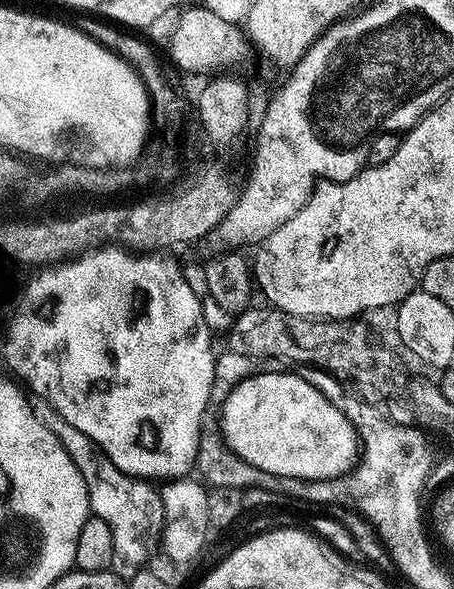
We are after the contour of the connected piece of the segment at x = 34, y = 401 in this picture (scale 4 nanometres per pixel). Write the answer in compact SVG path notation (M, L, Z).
M33 396L30 401L36 417L62 443L62 447L74 459L74 467L82 471L82 479L88 492L88 507L95 516L101 517L110 527L110 535L114 535L114 551L122 562L129 561L132 567L140 567L152 552L157 552L164 532L164 512L160 489L155 484L139 477L131 477L123 473L109 457L97 451L95 441L91 441L78 427L74 427L57 409L42 397Z

